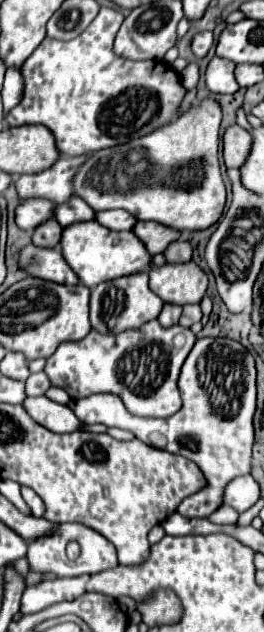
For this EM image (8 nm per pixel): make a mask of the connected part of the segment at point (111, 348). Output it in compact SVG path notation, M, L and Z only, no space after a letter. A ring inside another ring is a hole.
M157 320L121 334L99 334L97 330L91 330L83 340L59 346L57 352L47 358L43 372L51 386L67 390L73 400L107 392L119 396L125 408L135 416L167 418L181 408L177 378L193 344L195 334L189 328L163 328ZM175 336L183 336L181 346L177 346Z

